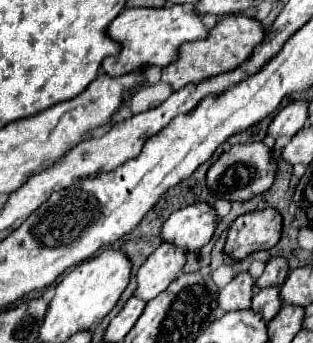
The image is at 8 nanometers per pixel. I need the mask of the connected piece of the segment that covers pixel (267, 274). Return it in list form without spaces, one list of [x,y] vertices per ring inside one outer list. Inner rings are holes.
[[[282,256],[270,258],[266,264],[264,274],[256,280],[256,288],[268,288],[268,286],[282,286],[288,276],[288,260]]]

